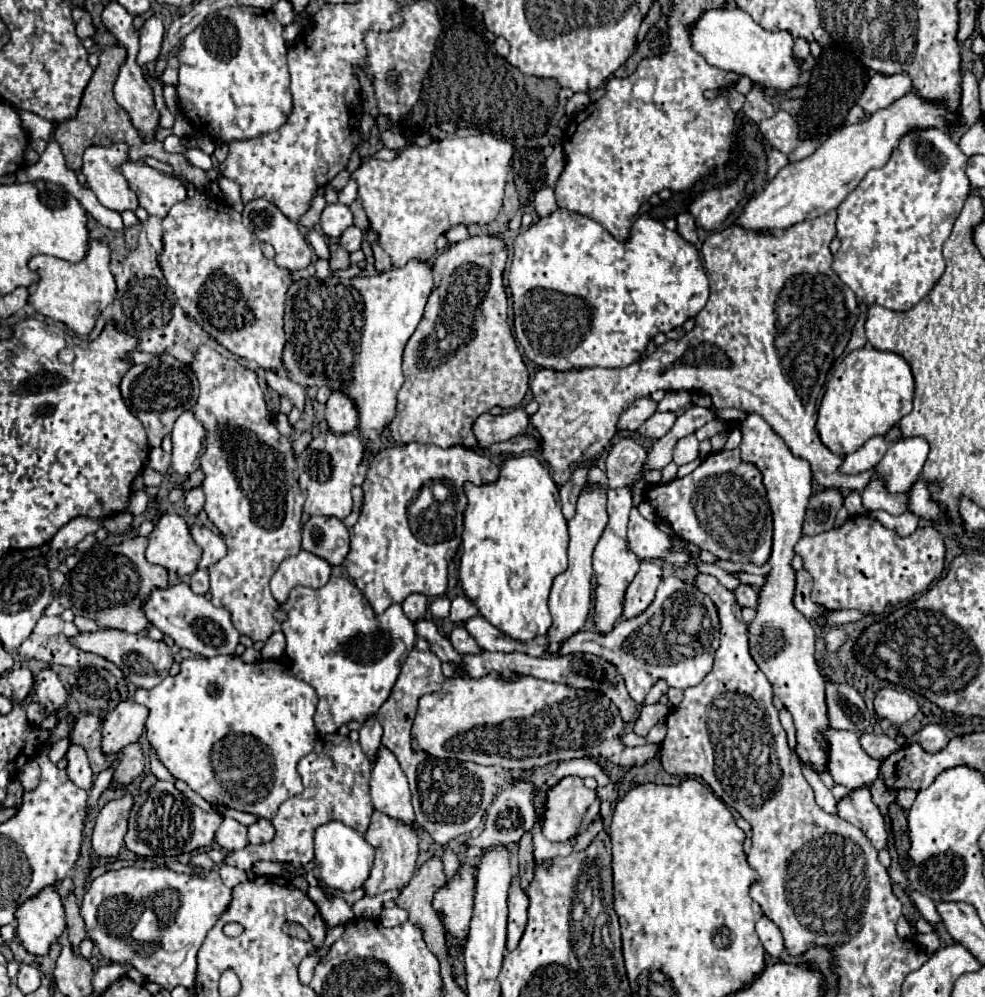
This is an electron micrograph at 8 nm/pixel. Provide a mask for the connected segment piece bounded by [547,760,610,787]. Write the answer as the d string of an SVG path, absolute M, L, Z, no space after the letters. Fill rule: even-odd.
M569 760L565 764L559 764L555 774L547 780L547 786L557 784L565 776L579 776L579 778L593 777L597 781L598 787L604 787L610 779L603 773L597 760Z

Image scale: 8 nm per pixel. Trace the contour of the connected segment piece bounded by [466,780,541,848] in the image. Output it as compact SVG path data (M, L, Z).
M517 780L515 784L511 784L509 788L505 788L495 800L493 804L487 808L487 816L485 816L485 830L479 834L477 838L468 840L467 847L478 846L481 848L489 848L495 844L517 844L521 840L521 836L525 832L531 830L531 826L535 824L535 808L533 808L533 800L537 796L541 788L535 786L529 780Z

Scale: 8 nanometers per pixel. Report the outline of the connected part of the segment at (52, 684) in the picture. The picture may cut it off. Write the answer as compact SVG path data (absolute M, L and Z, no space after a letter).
M41 670L35 678L35 694L39 698L39 704L43 706L45 714L59 714L65 708L67 702L67 690L59 682L57 674L53 670Z

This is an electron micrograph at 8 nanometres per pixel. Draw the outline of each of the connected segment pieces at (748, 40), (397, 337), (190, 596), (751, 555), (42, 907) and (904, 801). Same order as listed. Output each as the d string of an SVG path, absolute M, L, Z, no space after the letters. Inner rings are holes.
M713 8L705 10L697 22L689 26L691 46L711 66L749 76L755 82L763 82L767 88L789 90L799 84L801 68L793 60L793 38L789 32L765 32L747 12L741 8Z
M409 260L403 268L391 268L389 272L367 278L307 278L297 280L289 288L289 300L285 302L285 368L293 382L303 386L329 384L333 390L349 394L359 410L359 428L367 442L367 454L377 452L381 442L379 434L387 422L395 416L397 392L403 386L401 358L403 348L417 324L421 322L423 308L433 290L433 266L429 260Z
M175 584L165 590L153 592L153 596L145 604L145 616L163 634L169 634L179 648L185 648L193 654L207 658L219 654L235 654L235 648L239 644L241 634L233 628L231 614L223 608L215 608L205 596L193 594L187 584Z
M737 448L713 452L689 476L651 486L645 498L679 538L697 544L701 550L709 550L719 560L763 566L771 556L773 518L761 472L753 464L741 462Z
M47 886L39 894L27 898L17 908L15 918L17 938L25 950L37 956L47 954L51 942L65 930L65 912L57 888Z
M902 789L897 792L896 802L908 813L913 802L915 801L917 792L913 789Z

